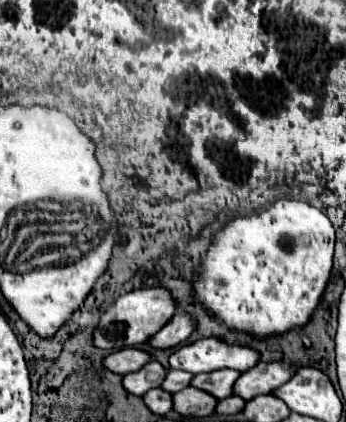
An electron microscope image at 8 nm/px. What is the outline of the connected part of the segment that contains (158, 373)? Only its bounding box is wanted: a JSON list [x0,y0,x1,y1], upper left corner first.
[123,362,167,396]

